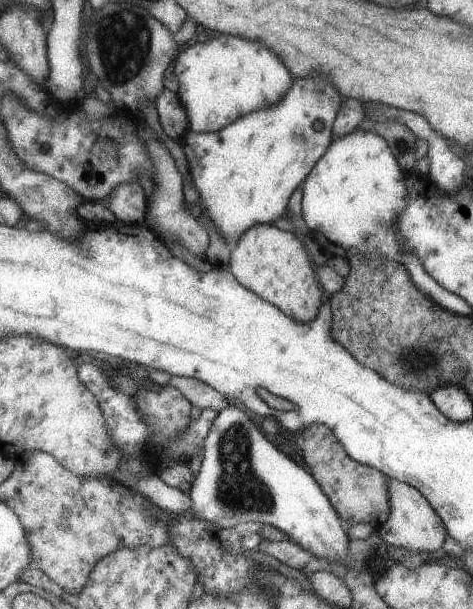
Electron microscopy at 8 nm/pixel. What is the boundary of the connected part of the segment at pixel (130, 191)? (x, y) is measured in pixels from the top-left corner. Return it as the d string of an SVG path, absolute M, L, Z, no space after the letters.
M138 180L116 187L116 193L110 197L110 201L105 202L117 222L126 225L145 225L147 199Z

